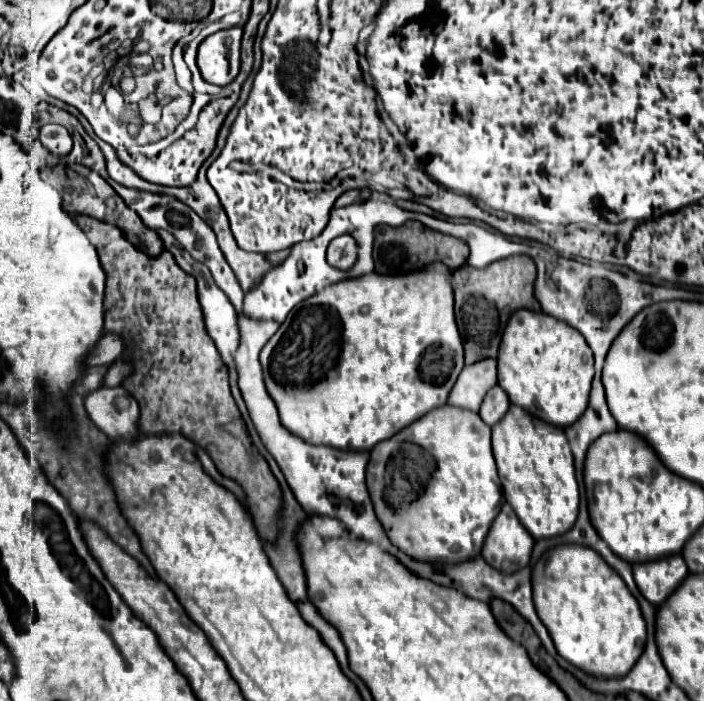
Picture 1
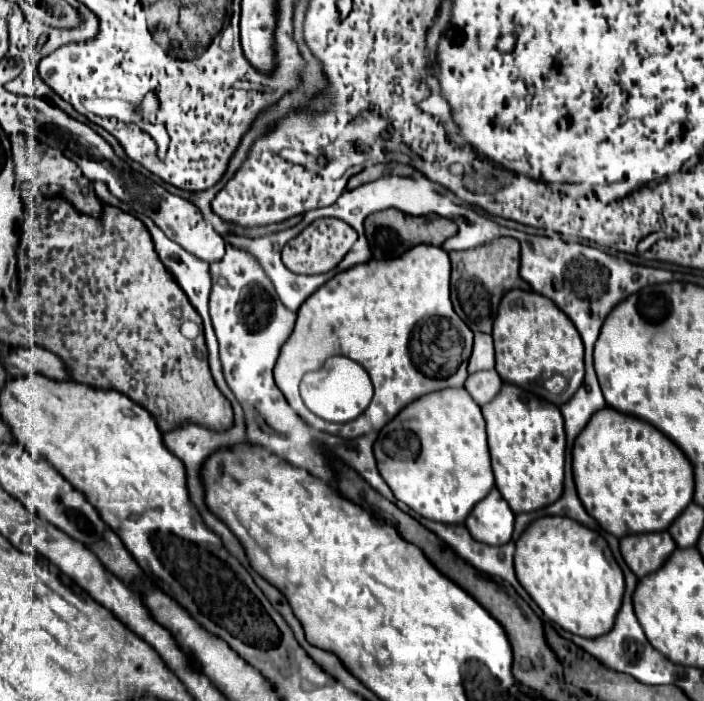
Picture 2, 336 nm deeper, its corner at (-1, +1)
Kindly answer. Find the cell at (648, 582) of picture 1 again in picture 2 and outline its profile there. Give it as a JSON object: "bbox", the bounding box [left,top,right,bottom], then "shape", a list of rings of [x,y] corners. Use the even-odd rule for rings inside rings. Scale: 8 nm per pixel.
{"bbox":[621,532,677,578],"shape":[[[669,532],[633,534],[621,538],[621,554],[637,578],[645,578],[645,574],[659,570],[675,548],[677,544]]]}

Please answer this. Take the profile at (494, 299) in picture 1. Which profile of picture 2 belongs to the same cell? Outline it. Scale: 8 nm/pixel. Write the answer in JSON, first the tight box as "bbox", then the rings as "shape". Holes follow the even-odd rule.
{"bbox":[451,238,529,334],"shape":[[[499,238],[487,246],[451,252],[451,300],[459,310],[463,322],[473,332],[491,334],[493,320],[497,316],[497,308],[505,292],[521,288],[529,290],[529,284],[519,276],[519,242],[515,238]]]}

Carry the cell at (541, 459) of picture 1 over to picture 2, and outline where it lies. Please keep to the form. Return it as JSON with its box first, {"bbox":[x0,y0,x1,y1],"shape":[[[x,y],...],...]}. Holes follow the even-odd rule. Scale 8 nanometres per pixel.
{"bbox":[481,384,565,514],"shape":[[[503,384],[493,402],[481,408],[487,422],[487,438],[495,486],[515,514],[535,512],[557,502],[563,494],[565,428],[559,408],[515,384]]]}

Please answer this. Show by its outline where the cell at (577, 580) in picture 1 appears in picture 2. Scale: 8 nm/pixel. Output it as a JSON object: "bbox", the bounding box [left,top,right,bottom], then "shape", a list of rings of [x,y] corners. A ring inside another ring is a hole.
{"bbox":[515,516,625,638],"shape":[[[545,516],[535,520],[515,546],[517,580],[551,622],[583,638],[599,638],[613,628],[625,578],[601,534],[571,518]]]}

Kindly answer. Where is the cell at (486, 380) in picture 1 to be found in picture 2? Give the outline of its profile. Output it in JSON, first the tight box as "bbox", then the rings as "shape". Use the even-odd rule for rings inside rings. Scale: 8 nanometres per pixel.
{"bbox":[469,334,495,374],"shape":[[[475,334],[475,346],[473,354],[469,358],[469,374],[481,372],[481,370],[493,370],[495,368],[495,352],[493,352],[493,338],[489,334]]]}

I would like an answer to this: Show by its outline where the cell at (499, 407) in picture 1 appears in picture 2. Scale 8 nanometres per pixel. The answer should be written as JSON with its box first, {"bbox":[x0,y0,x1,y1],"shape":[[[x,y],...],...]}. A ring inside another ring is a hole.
{"bbox":[465,370,503,406],"shape":[[[483,370],[483,372],[477,372],[473,376],[467,378],[465,382],[465,388],[467,392],[471,394],[471,398],[479,404],[479,406],[485,406],[487,402],[491,402],[499,390],[503,386],[503,380],[499,378],[499,374],[495,370]]]}

